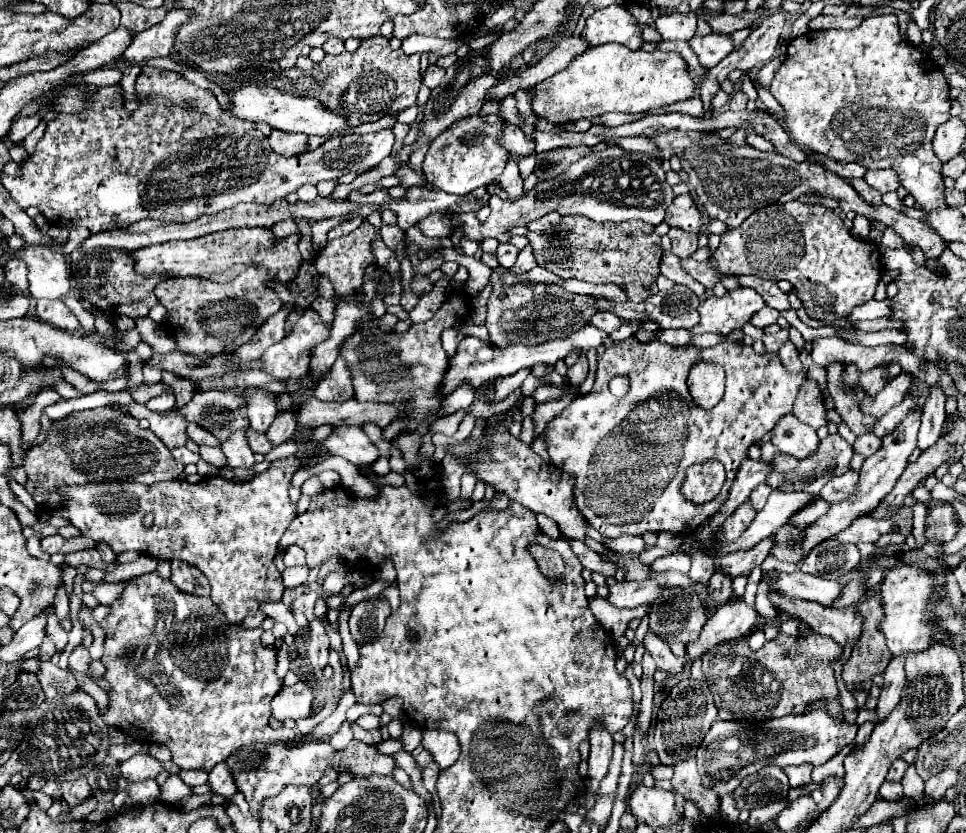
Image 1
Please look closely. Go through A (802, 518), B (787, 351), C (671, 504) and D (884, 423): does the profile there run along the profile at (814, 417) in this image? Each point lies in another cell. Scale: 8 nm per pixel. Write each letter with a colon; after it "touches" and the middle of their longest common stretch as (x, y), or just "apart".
A: apart
B: apart
C: touches (797, 394)
D: apart

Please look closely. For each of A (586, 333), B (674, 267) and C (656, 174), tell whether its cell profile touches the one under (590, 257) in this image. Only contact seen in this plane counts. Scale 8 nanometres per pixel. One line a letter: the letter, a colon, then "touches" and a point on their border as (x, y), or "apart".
A: apart
B: touches (659, 262)
C: touches (609, 221)

